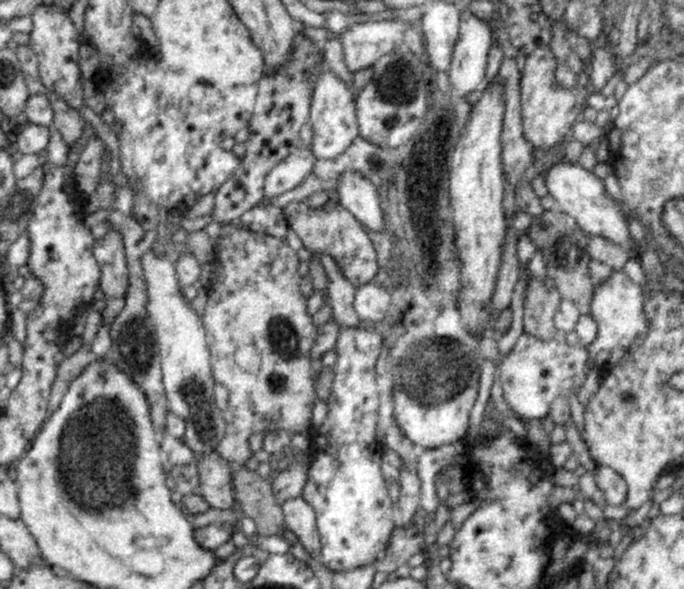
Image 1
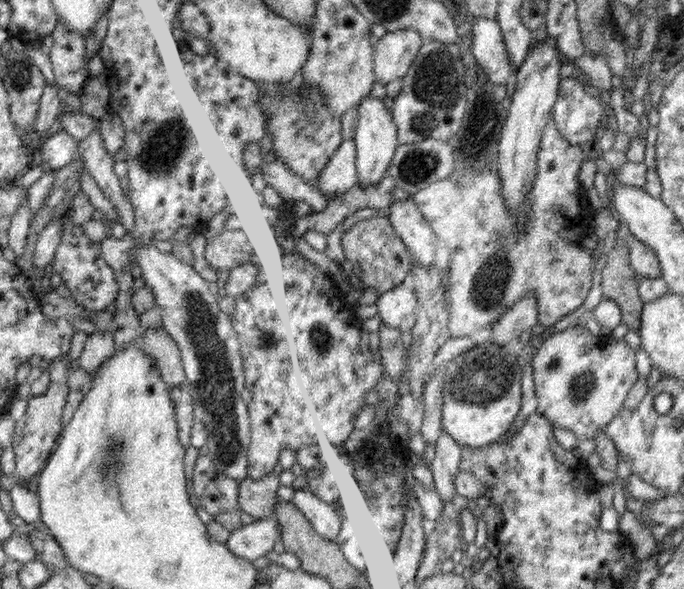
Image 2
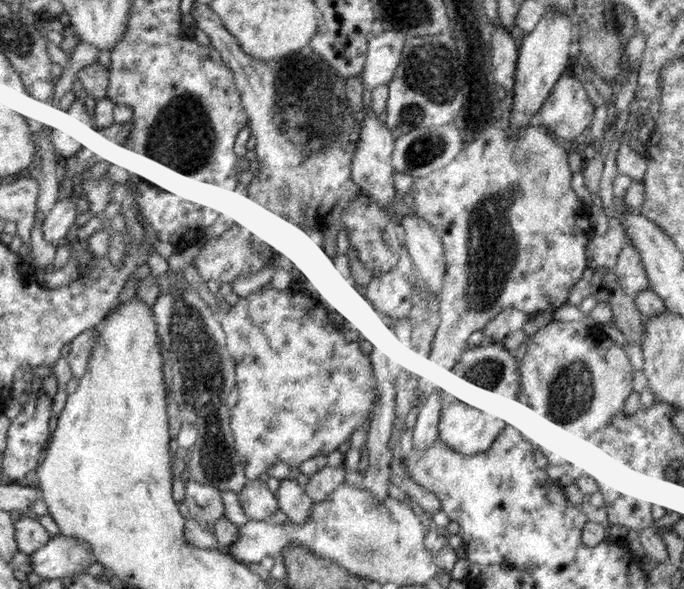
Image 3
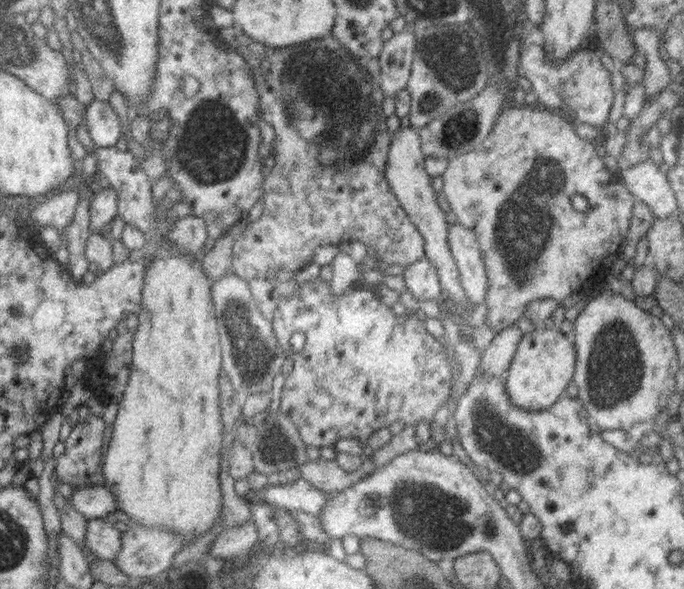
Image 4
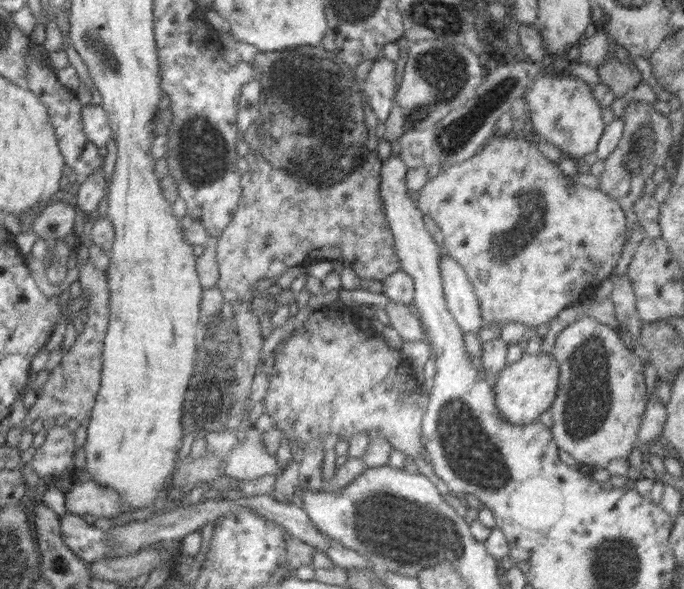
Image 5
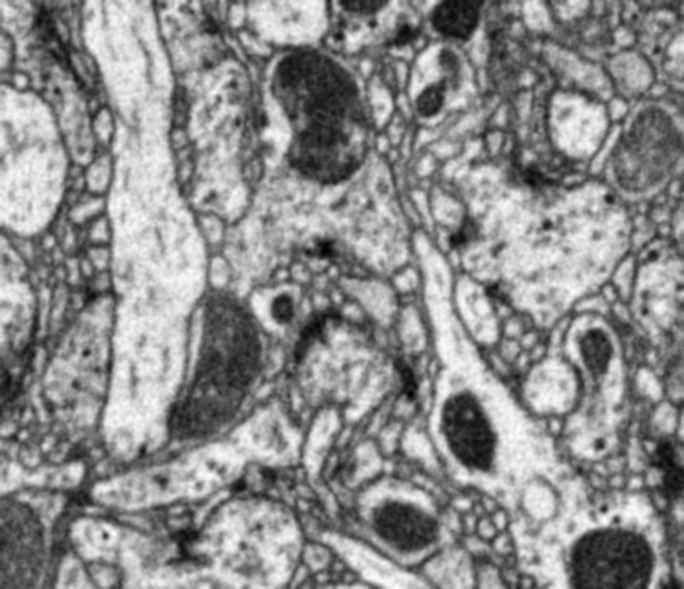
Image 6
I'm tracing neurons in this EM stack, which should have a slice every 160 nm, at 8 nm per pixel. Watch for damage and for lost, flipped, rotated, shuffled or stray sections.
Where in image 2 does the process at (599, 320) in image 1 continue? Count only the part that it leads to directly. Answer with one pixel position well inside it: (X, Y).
(680, 338)

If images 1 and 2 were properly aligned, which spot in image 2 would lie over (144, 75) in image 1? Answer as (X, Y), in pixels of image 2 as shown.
(162, 86)

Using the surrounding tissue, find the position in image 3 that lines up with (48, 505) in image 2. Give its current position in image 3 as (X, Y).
(39, 497)

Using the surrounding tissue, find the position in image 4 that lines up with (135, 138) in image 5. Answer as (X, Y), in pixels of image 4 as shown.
(154, 134)

